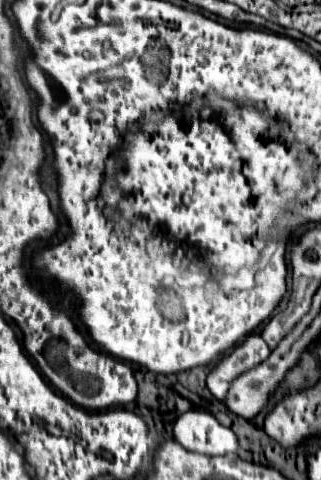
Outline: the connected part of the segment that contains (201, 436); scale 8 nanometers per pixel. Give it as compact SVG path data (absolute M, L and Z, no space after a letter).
M190 410L182 414L174 424L174 438L192 452L208 456L238 454L236 434L222 426L212 414L202 410Z

